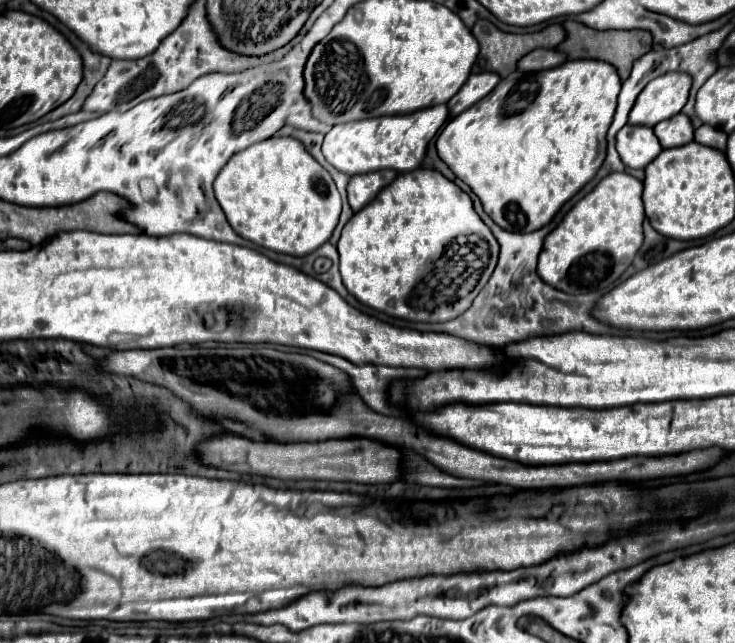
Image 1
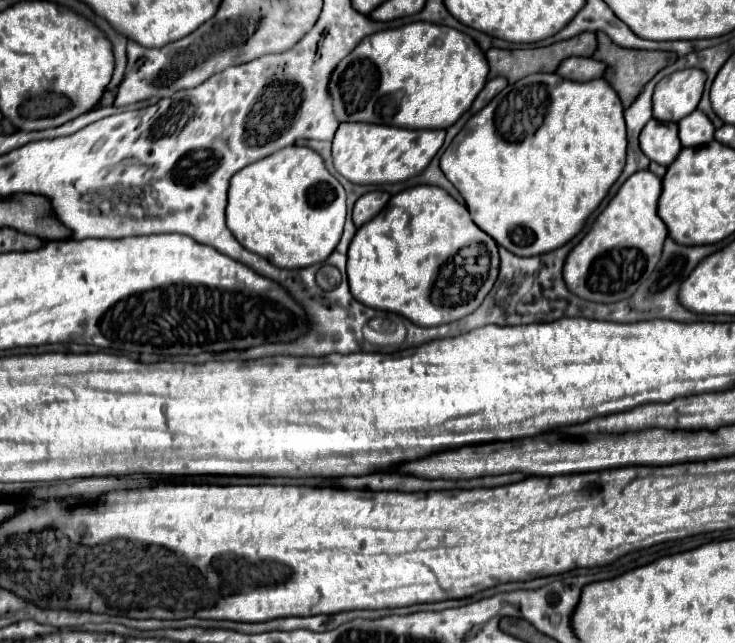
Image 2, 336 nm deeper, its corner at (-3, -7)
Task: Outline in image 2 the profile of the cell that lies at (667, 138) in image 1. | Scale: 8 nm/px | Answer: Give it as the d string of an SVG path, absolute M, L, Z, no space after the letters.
M695 110L689 116L685 116L683 120L679 120L681 146L703 146L703 144L709 144L713 140L713 132L715 132L713 124L699 110Z

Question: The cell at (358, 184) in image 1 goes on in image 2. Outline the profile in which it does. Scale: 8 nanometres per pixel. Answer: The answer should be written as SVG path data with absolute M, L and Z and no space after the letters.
M373 190L363 194L353 208L353 222L355 226L363 226L365 222L369 222L373 216L379 214L379 210L389 202L389 194L383 190Z

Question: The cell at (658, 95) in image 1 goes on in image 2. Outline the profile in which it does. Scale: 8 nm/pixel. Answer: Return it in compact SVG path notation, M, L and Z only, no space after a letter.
M699 68L679 70L665 76L653 92L653 118L661 122L679 122L689 116L703 94L705 72Z

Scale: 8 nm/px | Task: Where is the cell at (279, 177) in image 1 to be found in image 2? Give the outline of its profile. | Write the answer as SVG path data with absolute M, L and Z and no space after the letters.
M289 146L239 170L229 184L227 226L233 236L253 254L267 258L279 268L307 268L321 264L339 244L345 224L345 190L327 172L323 158L305 146Z

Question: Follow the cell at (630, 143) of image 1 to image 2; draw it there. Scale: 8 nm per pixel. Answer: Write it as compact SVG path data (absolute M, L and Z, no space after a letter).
M651 120L645 124L645 130L641 130L639 142L643 154L661 166L669 166L681 150L675 122Z

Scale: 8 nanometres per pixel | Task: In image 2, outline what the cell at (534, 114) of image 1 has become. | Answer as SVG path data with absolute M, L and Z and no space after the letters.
M531 74L521 78L515 84L509 84L505 90L501 90L483 110L473 114L463 130L453 138L451 146L445 150L441 156L441 170L449 178L449 182L459 190L463 196L473 222L487 232L497 244L507 248L509 252L517 256L537 256L545 254L549 250L555 250L563 246L567 240L571 240L585 224L589 214L601 204L613 182L619 178L623 166L625 166L625 148L627 148L627 138L625 138L625 120L623 120L623 106L621 100L617 98L617 92L605 82L603 78L595 78L589 82L573 82L565 78L553 78L557 74Z

